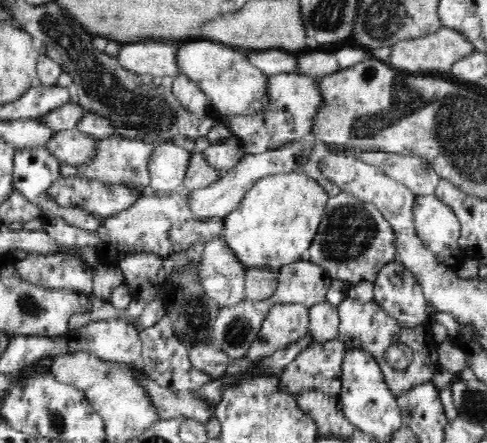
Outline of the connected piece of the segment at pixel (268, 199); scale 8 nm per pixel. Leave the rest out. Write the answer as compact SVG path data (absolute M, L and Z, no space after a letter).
M300 172L276 173L264 176L252 185L238 206L224 217L223 237L228 246L235 250L236 257L247 269L266 268L278 274L283 266L306 259L323 219L329 194L316 179Z

